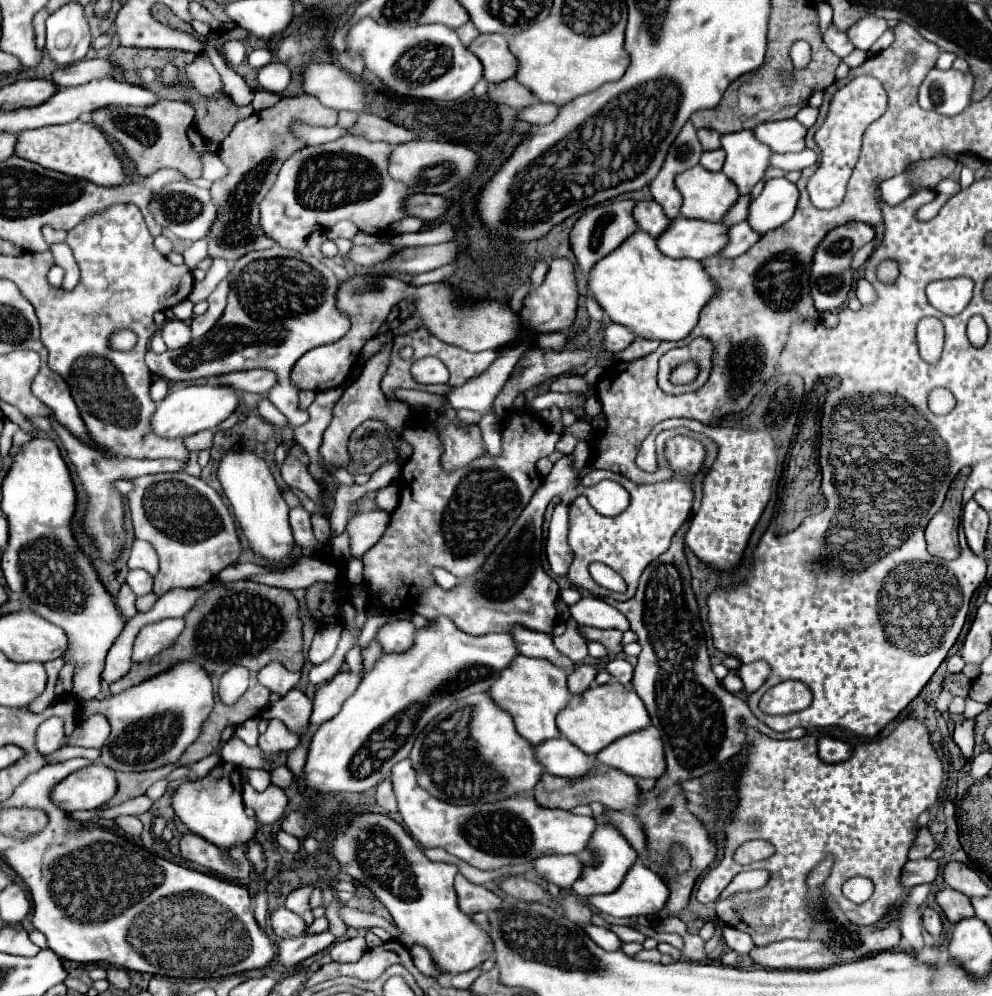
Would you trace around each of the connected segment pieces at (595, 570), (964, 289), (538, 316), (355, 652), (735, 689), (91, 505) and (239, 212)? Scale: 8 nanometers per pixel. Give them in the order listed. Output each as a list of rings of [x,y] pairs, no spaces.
[[[591,565],[589,573],[605,589],[611,589],[611,591],[617,589],[617,573],[611,567],[607,567],[607,565]]]
[[[969,277],[943,279],[927,285],[929,303],[945,315],[959,315],[971,301],[971,293],[973,293],[973,281]]]
[[[555,259],[549,265],[543,283],[525,297],[521,317],[529,323],[533,333],[553,333],[559,329],[567,329],[573,323],[575,309],[577,309],[577,287],[575,287],[573,263],[567,259]]]
[[[355,643],[353,649],[345,655],[345,661],[347,661],[349,669],[353,669],[355,673],[363,675],[363,669],[361,669],[361,647],[359,647],[359,643]]]
[[[731,671],[723,680],[722,684],[731,693],[735,694],[741,692],[744,688],[740,677]]]
[[[53,417],[53,429],[57,431],[57,435],[61,437],[69,459],[73,461],[83,487],[87,491],[87,517],[85,517],[85,529],[87,535],[97,543],[97,549],[101,553],[103,559],[113,561],[119,557],[121,549],[123,549],[123,525],[121,519],[124,515],[125,498],[113,489],[113,481],[123,479],[123,477],[137,477],[137,475],[147,475],[147,473],[169,473],[169,471],[181,471],[185,467],[187,461],[179,461],[179,459],[153,459],[153,461],[141,461],[141,459],[103,459],[93,447],[89,447],[87,443],[71,437],[71,433],[67,433],[67,429],[63,429]]]
[[[301,93],[297,97],[285,97],[279,105],[271,107],[265,111],[265,119],[257,119],[257,113],[253,113],[251,117],[239,121],[235,125],[235,129],[225,137],[225,141],[221,143],[221,151],[219,151],[219,157],[221,161],[229,167],[229,173],[227,177],[215,181],[211,185],[211,199],[213,203],[217,205],[217,219],[207,235],[207,243],[209,243],[209,257],[221,257],[229,263],[235,263],[239,257],[243,257],[245,253],[249,251],[255,251],[255,249],[267,249],[267,247],[273,247],[275,241],[269,239],[261,225],[259,225],[259,203],[263,201],[263,197],[267,195],[267,191],[271,189],[271,185],[275,183],[275,177],[277,177],[277,171],[279,171],[279,165],[295,151],[299,151],[303,145],[293,139],[289,135],[289,125],[293,119],[299,119],[307,125],[313,125],[313,127],[333,127],[337,125],[337,111],[335,109],[329,109],[325,105],[321,105],[315,97],[307,95],[307,93]]]

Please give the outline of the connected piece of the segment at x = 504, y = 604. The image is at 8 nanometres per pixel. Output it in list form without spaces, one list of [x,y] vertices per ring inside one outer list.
[[[563,457],[553,465],[553,471],[549,475],[543,477],[545,481],[541,483],[541,487],[535,491],[535,495],[531,497],[529,505],[521,511],[521,515],[517,517],[517,521],[513,523],[513,527],[509,529],[509,533],[503,537],[503,541],[499,541],[499,545],[493,549],[493,553],[485,559],[483,567],[479,573],[473,573],[471,577],[465,577],[459,585],[455,585],[453,589],[443,589],[439,585],[427,587],[423,589],[419,601],[417,601],[417,613],[423,615],[425,619],[433,621],[439,615],[447,615],[451,617],[451,621],[463,629],[465,633],[473,633],[473,635],[483,635],[483,633],[505,633],[509,627],[513,625],[521,625],[533,631],[541,631],[541,633],[551,633],[555,627],[555,599],[559,593],[559,585],[555,579],[551,579],[545,571],[543,571],[543,563],[541,563],[541,547],[543,547],[543,515],[545,509],[551,501],[553,495],[579,495],[585,489],[579,485],[579,473],[573,471],[569,467],[569,459]]]

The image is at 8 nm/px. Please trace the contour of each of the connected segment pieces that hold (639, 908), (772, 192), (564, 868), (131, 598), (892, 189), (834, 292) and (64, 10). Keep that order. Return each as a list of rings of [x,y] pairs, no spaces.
[[[637,863],[633,865],[623,883],[609,895],[593,895],[593,897],[587,897],[587,905],[597,909],[599,913],[605,913],[605,915],[611,915],[611,917],[639,917],[639,915],[655,915],[663,909],[665,901],[669,897],[669,891],[667,891],[667,885],[661,881],[661,877],[657,873],[653,873],[649,867],[645,867],[643,863]]]
[[[771,179],[765,183],[761,195],[751,203],[747,223],[759,235],[787,223],[797,207],[799,191],[787,179]]]
[[[543,855],[533,865],[541,881],[555,883],[559,889],[569,889],[581,875],[581,865],[575,855]]]
[[[123,583],[121,591],[117,595],[117,607],[123,613],[123,617],[127,617],[127,619],[131,619],[137,613],[137,609],[135,609],[135,597],[137,595],[131,589],[127,589],[127,583]]]
[[[895,175],[887,181],[881,183],[881,195],[883,195],[883,201],[891,207],[899,205],[903,199],[907,199],[909,195],[913,193],[913,189],[907,185],[907,175]]]
[[[845,223],[841,227],[831,229],[823,237],[823,241],[817,245],[817,249],[813,253],[809,283],[811,283],[811,299],[813,299],[815,309],[819,313],[833,311],[833,309],[837,309],[847,299],[847,293],[849,293],[849,289],[853,285],[853,271],[849,269],[851,257],[865,243],[873,241],[873,237],[875,237],[875,231],[873,231],[871,225],[867,225],[867,223]]]
[[[67,3],[47,19],[45,53],[49,53],[57,65],[65,67],[85,59],[89,45],[89,25],[81,5]]]

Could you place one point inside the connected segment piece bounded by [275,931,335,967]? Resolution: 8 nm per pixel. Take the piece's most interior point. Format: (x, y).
(290, 952)

